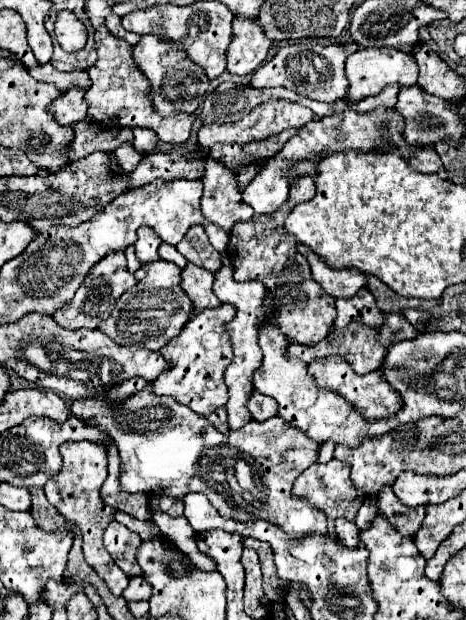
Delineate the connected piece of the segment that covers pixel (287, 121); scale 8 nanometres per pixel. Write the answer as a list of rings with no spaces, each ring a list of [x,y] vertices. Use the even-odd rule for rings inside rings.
[[[267,100],[263,104],[259,104],[259,108],[253,108],[243,120],[233,122],[233,124],[205,124],[201,126],[197,138],[199,138],[199,148],[209,150],[213,148],[217,142],[219,144],[229,144],[229,142],[239,142],[239,144],[247,144],[251,140],[265,140],[271,134],[279,134],[285,128],[299,128],[303,124],[307,124],[309,120],[319,120],[319,116],[315,116],[309,108],[287,102],[287,100]]]

